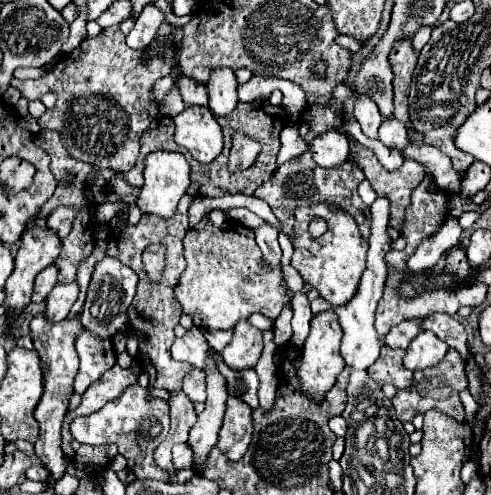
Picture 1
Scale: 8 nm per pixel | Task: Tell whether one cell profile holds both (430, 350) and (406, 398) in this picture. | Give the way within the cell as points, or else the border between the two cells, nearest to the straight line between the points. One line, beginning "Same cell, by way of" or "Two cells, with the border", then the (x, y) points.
Two cells, with the border (412, 372), (438, 365), (443, 360), (443, 357), (445, 357), (447, 351), (449, 350)

